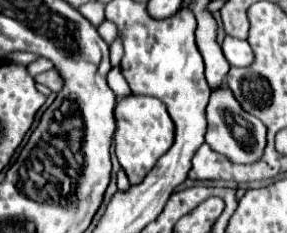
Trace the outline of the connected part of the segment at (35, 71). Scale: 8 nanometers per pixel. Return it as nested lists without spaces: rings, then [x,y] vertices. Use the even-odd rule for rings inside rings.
[[[39,57],[37,61],[33,61],[33,63],[29,63],[29,65],[27,65],[27,71],[29,71],[29,75],[31,75],[31,77],[35,77],[35,75],[39,75],[39,73],[47,71],[47,69],[53,69],[53,63],[51,63],[51,61],[47,61],[45,57]]]

